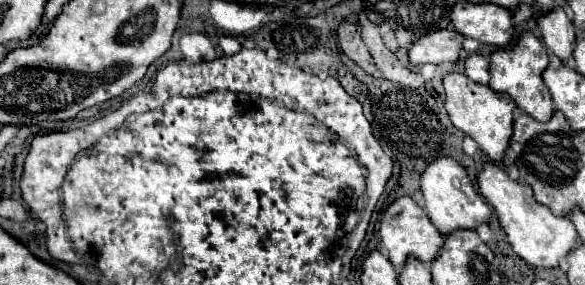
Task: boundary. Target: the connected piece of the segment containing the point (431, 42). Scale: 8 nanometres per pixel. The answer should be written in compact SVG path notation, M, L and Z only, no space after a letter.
M437 30L421 36L409 50L409 60L413 64L441 64L455 62L461 54L465 36L457 30Z

